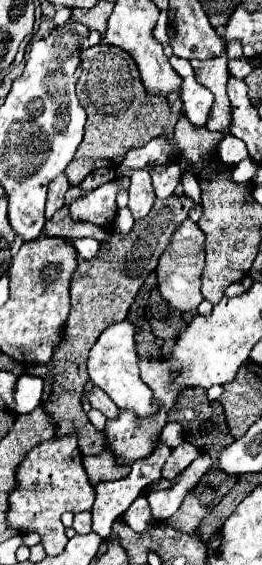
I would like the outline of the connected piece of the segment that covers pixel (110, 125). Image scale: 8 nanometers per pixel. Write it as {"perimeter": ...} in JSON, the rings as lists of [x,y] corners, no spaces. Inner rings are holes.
{"perimeter":[[[97,44],[81,52],[81,76],[77,82],[77,96],[81,96],[81,104],[87,110],[87,124],[83,142],[79,144],[73,160],[65,170],[71,186],[79,186],[83,178],[97,168],[115,170],[123,162],[127,150],[141,148],[149,140],[163,134],[169,138],[175,150],[173,162],[179,162],[181,172],[187,170],[187,160],[181,156],[181,150],[173,140],[175,124],[179,122],[181,112],[171,112],[167,96],[147,94],[135,60],[121,48]]]}

